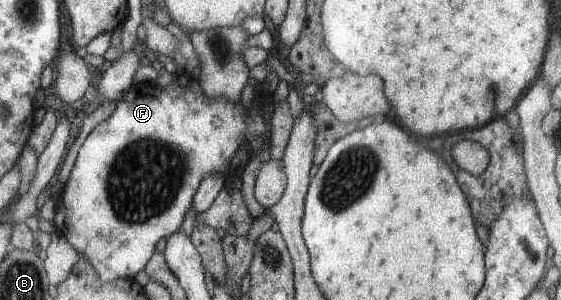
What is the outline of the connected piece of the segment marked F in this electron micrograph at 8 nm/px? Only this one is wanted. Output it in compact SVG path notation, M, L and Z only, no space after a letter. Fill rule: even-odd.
M174 75L172 83L164 89L157 89L150 82L133 82L124 97L116 102L110 117L88 133L80 145L67 183L57 195L53 218L56 233L64 236L76 252L88 259L104 283L133 278L144 268L158 240L179 229L200 181L213 172L231 173L229 161L243 139L251 148L249 157L258 155L263 142L268 144L269 121L262 119L261 111L257 112L252 103L243 110L240 101L234 104L223 98L206 98L198 83L190 77L186 77L186 85L182 81L184 75Z

